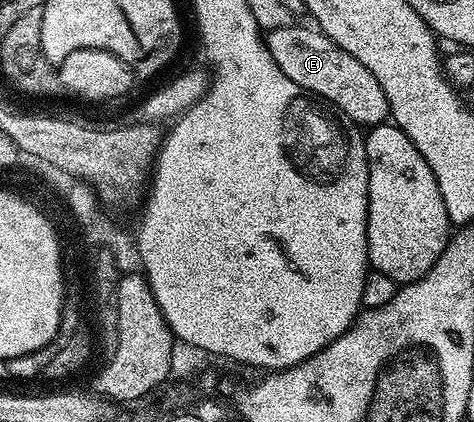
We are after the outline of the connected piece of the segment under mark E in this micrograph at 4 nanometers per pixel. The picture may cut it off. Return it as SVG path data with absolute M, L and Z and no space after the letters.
M291 24L287 27L271 30L266 37L266 44L271 57L287 76L298 83L306 93L316 94L328 101L333 101L348 116L349 122L360 127L371 127L387 122L390 114L386 95L378 87L378 79L346 51L342 51L317 28L298 27Z

